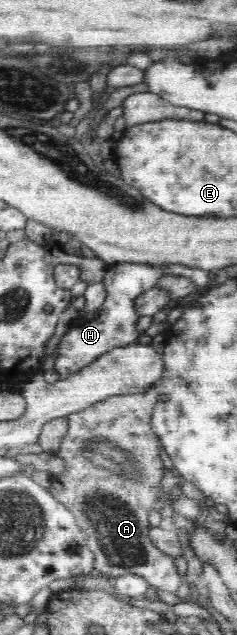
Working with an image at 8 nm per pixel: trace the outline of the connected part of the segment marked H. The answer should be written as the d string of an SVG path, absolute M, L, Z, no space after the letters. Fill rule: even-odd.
M115 263L112 270L107 270L102 280L106 289L106 300L98 310L91 314L81 314L73 320L57 345L58 355L53 370L58 373L59 378L64 380L76 374L113 348L138 343L138 338L145 332L136 329L136 322L140 315L136 311L134 300L142 292L154 287L154 284L164 275L166 275L164 266L140 263Z

